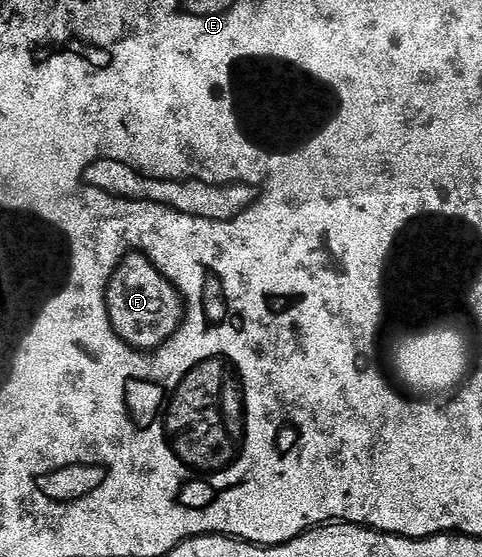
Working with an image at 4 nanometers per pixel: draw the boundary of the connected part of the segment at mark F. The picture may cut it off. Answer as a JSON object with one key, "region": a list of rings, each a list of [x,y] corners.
{"region":[[[130,252],[117,263],[117,269],[111,274],[109,285],[105,288],[105,305],[109,322],[118,338],[132,348],[142,350],[152,350],[167,343],[185,319],[185,302],[177,293],[176,286],[167,282],[167,278],[163,278],[163,274],[159,274],[156,266],[141,252]]]}

